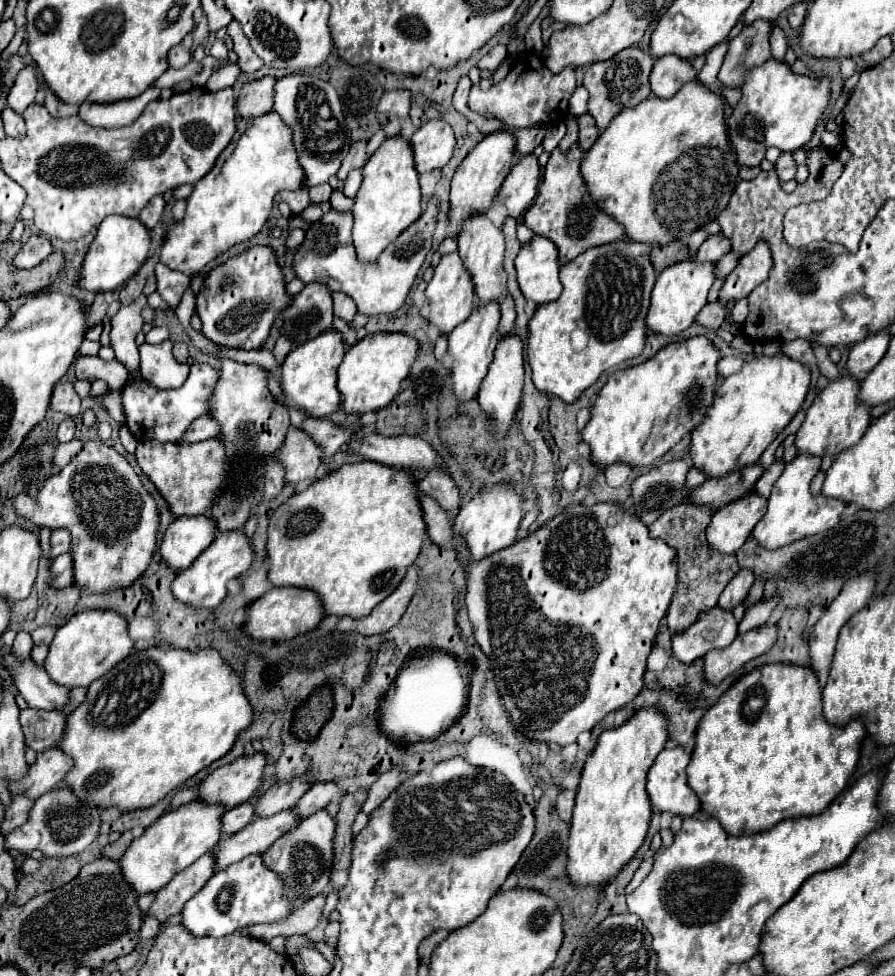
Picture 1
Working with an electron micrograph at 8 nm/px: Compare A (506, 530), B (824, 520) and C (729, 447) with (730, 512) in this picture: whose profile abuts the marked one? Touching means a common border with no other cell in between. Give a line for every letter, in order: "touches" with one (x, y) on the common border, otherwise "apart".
A: apart
B: touches (761, 517)
C: apart

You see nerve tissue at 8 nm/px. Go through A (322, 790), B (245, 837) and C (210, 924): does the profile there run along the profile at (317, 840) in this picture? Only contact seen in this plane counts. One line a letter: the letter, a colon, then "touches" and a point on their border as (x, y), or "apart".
A: touches (314, 812)
B: touches (282, 834)
C: touches (281, 876)

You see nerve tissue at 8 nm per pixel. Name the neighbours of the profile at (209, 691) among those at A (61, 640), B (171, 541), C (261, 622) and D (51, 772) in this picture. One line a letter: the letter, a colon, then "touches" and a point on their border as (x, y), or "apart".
A: touches (111, 669)
B: apart
C: apart
D: touches (71, 758)

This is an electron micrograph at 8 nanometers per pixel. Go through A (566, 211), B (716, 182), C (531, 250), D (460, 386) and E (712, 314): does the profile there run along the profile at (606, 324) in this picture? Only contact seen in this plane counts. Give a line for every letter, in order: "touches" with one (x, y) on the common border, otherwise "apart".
A: touches (593, 247)
B: touches (639, 241)
C: touches (561, 289)
D: apart
E: apart

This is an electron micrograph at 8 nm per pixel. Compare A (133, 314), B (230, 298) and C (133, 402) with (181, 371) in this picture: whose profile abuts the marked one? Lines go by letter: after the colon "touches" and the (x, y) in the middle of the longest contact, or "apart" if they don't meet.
A: touches (139, 358)
B: apart
C: touches (166, 389)

